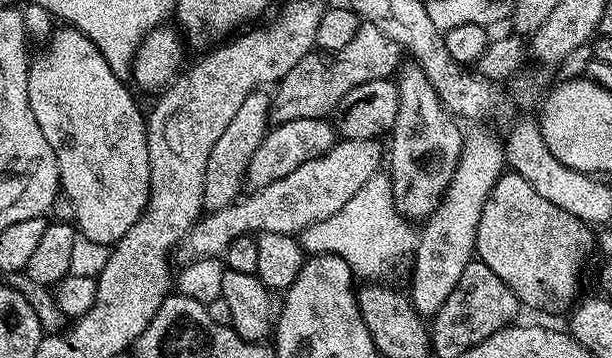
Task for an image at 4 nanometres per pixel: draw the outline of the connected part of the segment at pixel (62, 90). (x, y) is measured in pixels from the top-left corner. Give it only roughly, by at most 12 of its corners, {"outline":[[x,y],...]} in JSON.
{"outline":[[54,29],[31,112],[80,237],[149,203],[147,118],[99,48]]}

